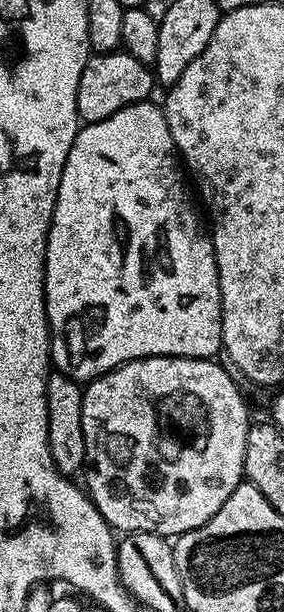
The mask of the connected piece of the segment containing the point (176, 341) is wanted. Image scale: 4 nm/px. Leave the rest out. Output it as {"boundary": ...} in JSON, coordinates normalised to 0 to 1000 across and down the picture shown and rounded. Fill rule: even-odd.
{"boundary":[[[532,167],[472,168],[398,185],[398,191],[370,191],[338,201],[282,206],[271,224],[243,243],[229,276],[215,283],[215,302],[187,342],[180,373],[165,382],[151,484],[165,500],[165,533],[180,536],[180,590],[190,605],[218,613],[239,613],[246,619],[268,619],[282,629],[303,629],[433,593],[468,592],[472,587],[521,587],[542,580],[620,580],[641,587],[739,587],[785,574],[778,472],[743,386],[718,359],[711,364],[697,348],[687,346],[690,327],[676,314],[665,306],[658,314],[658,306],[644,301],[648,281],[637,278],[637,260],[616,245],[609,217],[595,217],[595,204],[574,188],[570,173],[556,167],[549,170]]]}

